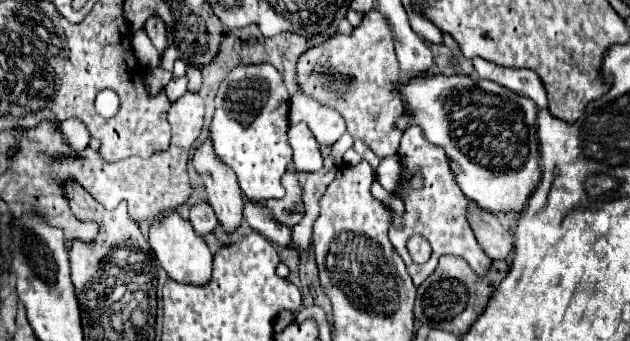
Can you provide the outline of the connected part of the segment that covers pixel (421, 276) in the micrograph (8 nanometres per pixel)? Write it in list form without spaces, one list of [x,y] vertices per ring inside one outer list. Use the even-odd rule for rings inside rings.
[[[410,126],[404,130],[404,136],[402,136],[402,144],[400,144],[400,160],[404,160],[402,164],[402,188],[400,192],[396,192],[396,196],[400,196],[406,204],[406,214],[402,218],[398,218],[396,214],[392,214],[392,228],[390,228],[390,240],[394,244],[394,248],[400,252],[400,256],[404,258],[406,266],[408,266],[408,272],[414,280],[416,286],[420,286],[430,274],[432,270],[436,268],[438,264],[438,258],[444,256],[444,254],[456,254],[456,256],[462,256],[474,272],[478,272],[480,276],[488,270],[488,264],[492,264],[492,260],[484,254],[484,250],[478,246],[474,234],[472,234],[472,228],[466,220],[466,208],[470,204],[470,200],[460,192],[460,188],[456,186],[456,182],[452,180],[452,172],[448,168],[448,158],[446,158],[446,152],[440,148],[440,146],[434,146],[430,144],[422,130],[416,128],[416,126]],[[420,168],[422,170],[422,176],[424,176],[424,190],[422,192],[406,192],[406,182],[408,182],[408,176],[412,170]],[[412,236],[424,236],[430,246],[432,246],[432,256],[426,264],[416,264],[410,254],[408,254],[408,248],[406,248],[406,242],[412,238]]]

